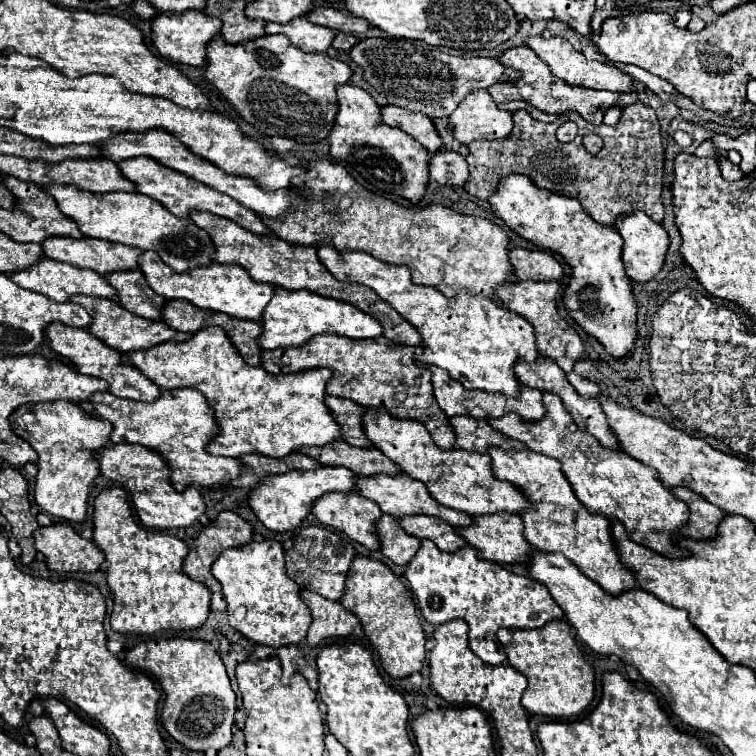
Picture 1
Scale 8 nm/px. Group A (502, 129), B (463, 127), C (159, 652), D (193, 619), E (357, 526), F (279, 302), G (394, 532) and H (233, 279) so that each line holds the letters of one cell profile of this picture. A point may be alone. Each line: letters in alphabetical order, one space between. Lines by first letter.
A B
C
D
E
F
G
H

